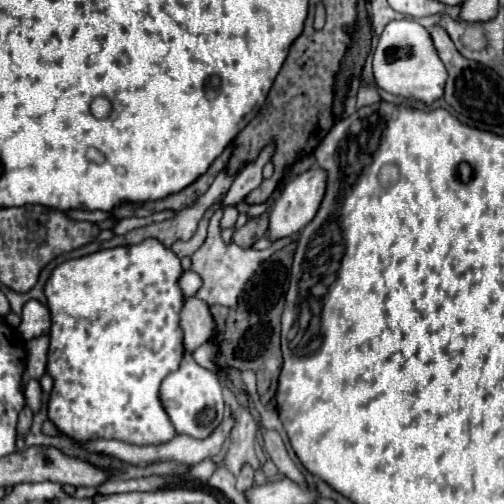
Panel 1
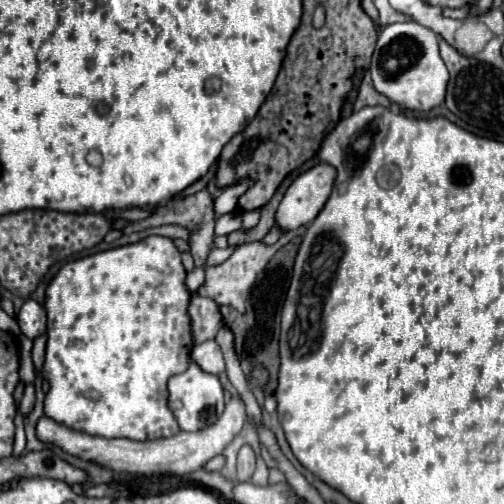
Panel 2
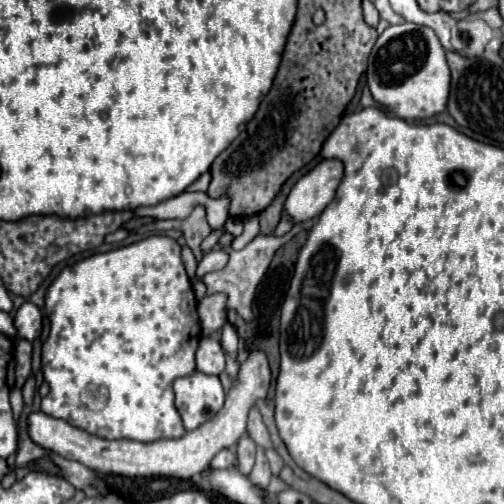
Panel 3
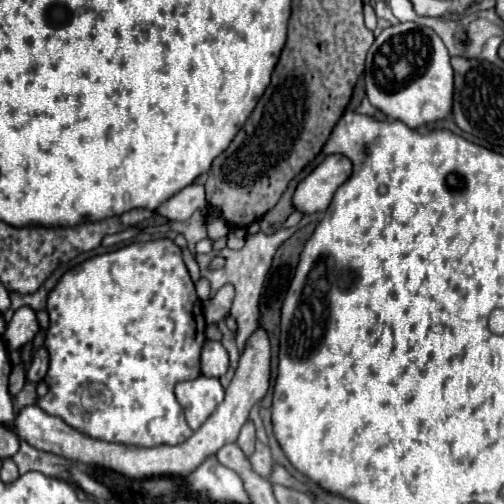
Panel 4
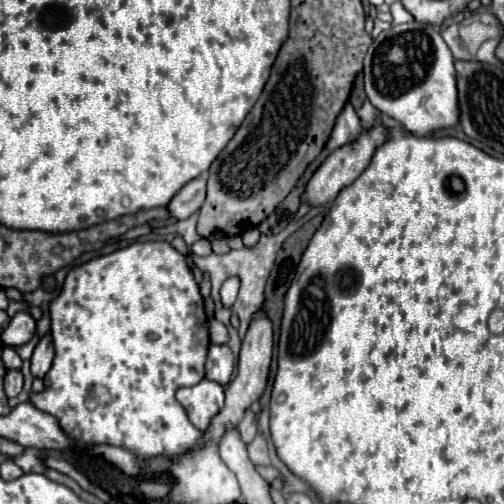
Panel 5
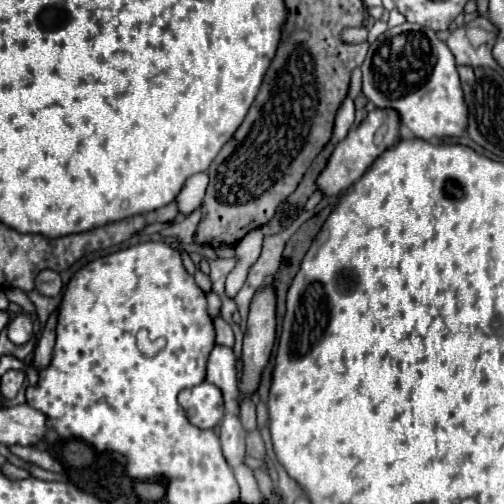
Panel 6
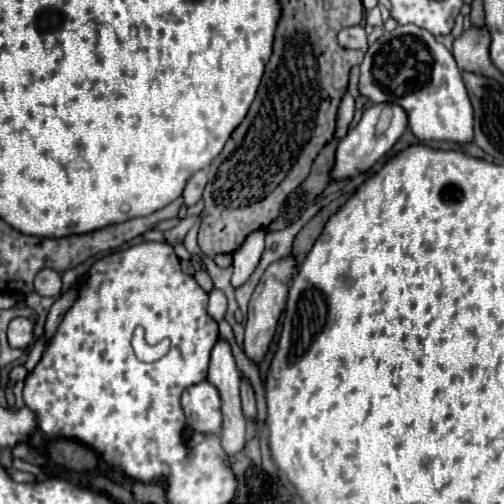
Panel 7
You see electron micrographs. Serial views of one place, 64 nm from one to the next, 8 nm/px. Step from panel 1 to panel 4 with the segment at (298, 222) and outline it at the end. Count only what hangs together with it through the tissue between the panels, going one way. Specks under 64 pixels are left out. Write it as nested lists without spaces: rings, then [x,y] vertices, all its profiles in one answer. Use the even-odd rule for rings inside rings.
[[[330,154],[318,164],[294,192],[294,208],[304,214],[326,210],[334,192],[352,176],[352,162],[346,156]]]

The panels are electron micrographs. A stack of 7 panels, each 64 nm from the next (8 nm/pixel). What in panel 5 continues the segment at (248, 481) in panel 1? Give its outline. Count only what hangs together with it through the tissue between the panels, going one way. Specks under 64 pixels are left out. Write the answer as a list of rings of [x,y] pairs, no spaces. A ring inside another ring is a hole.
[[[248,408],[246,410],[246,414],[244,414],[244,418],[242,418],[242,422],[238,424],[238,430],[240,430],[240,434],[242,434],[242,440],[248,444],[248,442],[252,442],[252,438],[256,436],[256,414]]]

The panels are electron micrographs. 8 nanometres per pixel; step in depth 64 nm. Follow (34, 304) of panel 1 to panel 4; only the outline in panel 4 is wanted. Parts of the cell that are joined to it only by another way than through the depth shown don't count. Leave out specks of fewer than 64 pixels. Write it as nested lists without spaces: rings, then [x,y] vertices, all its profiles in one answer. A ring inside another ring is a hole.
[[[20,308],[14,312],[12,320],[8,322],[6,326],[6,332],[2,334],[4,342],[8,344],[10,350],[18,350],[22,348],[24,344],[32,342],[32,338],[36,336],[38,332],[38,320],[36,320],[36,314],[32,308]]]

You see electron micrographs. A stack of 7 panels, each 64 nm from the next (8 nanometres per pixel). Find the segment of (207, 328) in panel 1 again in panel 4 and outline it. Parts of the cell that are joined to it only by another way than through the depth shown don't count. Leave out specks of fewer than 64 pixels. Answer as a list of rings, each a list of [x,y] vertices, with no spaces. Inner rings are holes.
[[[224,284],[224,288],[220,288],[212,300],[204,302],[204,318],[208,324],[218,322],[220,318],[228,316],[230,306],[232,306],[232,296],[234,296],[232,284]]]

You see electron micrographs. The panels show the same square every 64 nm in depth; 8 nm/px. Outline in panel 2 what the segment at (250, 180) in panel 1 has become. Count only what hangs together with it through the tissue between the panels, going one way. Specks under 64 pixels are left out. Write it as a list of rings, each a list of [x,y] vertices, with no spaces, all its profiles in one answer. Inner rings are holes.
[[[240,180],[240,184],[236,184],[236,186],[232,186],[232,188],[226,188],[226,190],[214,200],[214,218],[218,220],[220,216],[232,212],[232,210],[236,208],[238,196],[244,194],[250,184],[252,184],[250,180]]]

